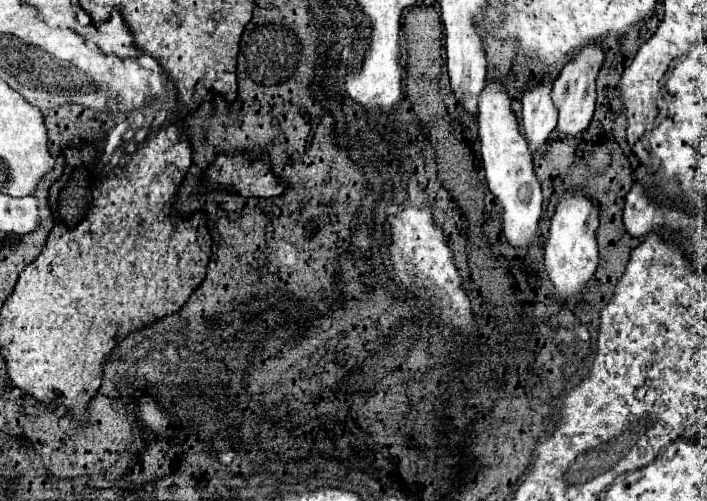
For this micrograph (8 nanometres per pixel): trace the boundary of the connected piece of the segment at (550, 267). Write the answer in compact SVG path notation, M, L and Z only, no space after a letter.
M566 193L560 199L560 205L552 217L550 235L544 245L544 265L548 279L554 287L554 293L560 301L568 301L572 297L580 297L586 283L592 279L598 265L598 245L596 245L596 229L598 229L598 207L592 199L584 197L584 193Z

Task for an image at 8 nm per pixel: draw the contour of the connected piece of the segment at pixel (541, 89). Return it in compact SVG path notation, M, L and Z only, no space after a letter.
M540 83L530 87L522 97L522 127L530 151L540 151L556 127L558 117L550 89L552 83Z

